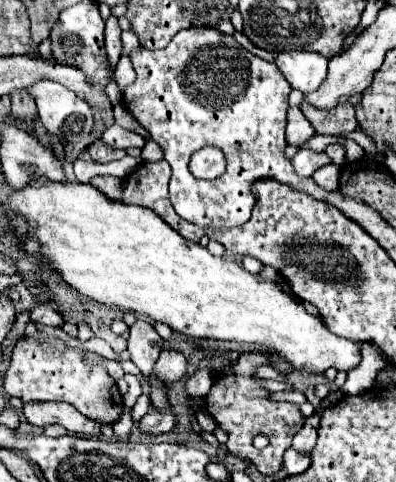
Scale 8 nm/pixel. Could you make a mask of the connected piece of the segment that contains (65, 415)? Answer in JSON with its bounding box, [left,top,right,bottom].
[23,402,99,434]

